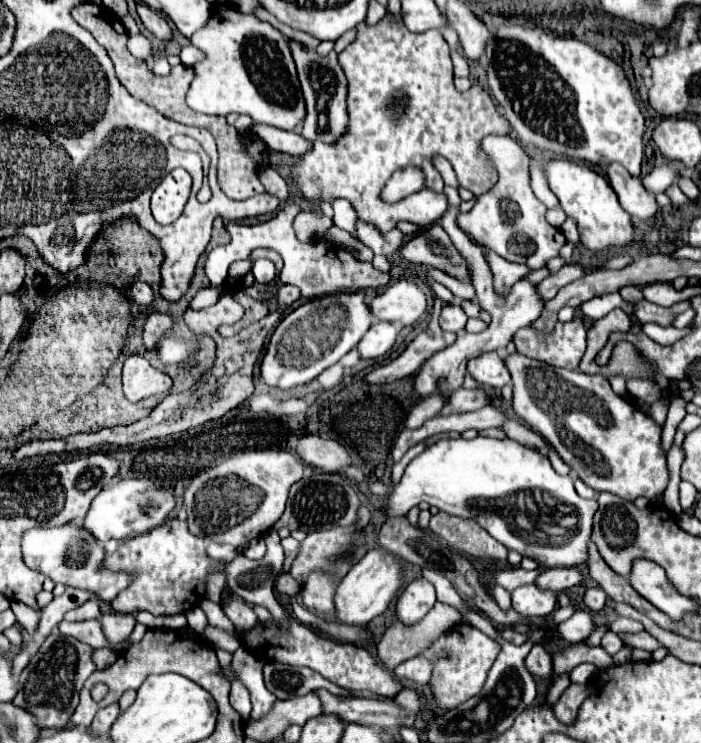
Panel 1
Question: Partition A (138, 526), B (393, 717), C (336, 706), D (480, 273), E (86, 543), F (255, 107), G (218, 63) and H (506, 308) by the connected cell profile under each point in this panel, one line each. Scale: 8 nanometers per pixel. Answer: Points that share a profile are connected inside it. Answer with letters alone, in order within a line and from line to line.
A
B C
D H
E
F G

